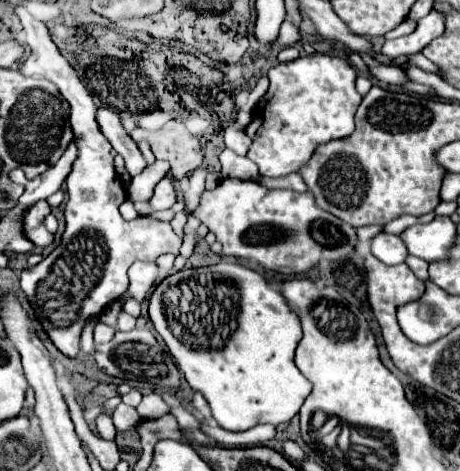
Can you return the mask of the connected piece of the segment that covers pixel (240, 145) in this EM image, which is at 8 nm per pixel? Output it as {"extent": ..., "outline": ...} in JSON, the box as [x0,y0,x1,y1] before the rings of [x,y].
{"extent":[225,126,251,156],"outline":[[[229,126],[225,130],[225,146],[239,156],[247,156],[251,140],[247,140],[247,134],[243,130],[237,130],[235,126]]]}

